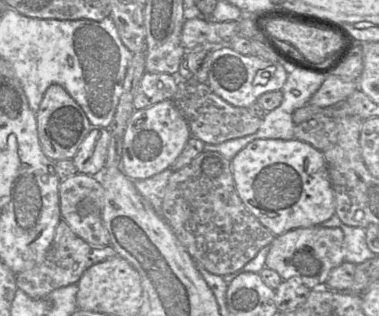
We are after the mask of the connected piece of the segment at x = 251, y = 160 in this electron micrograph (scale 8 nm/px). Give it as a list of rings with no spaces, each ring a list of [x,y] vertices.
[[[256,139],[231,160],[231,168],[239,197],[259,221],[275,236],[301,227],[321,225],[336,214],[334,191],[324,153],[297,140]]]

